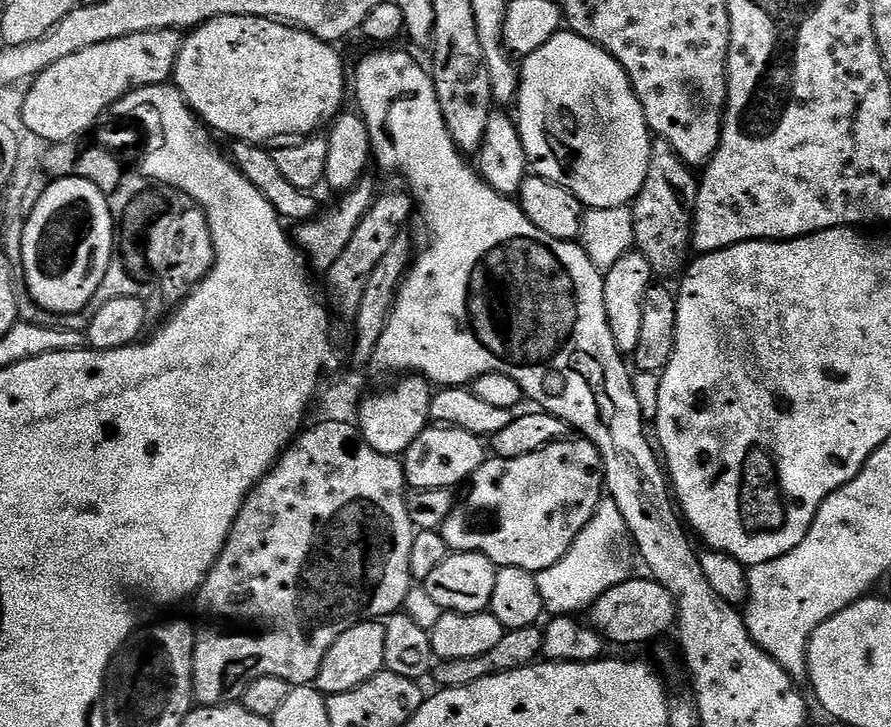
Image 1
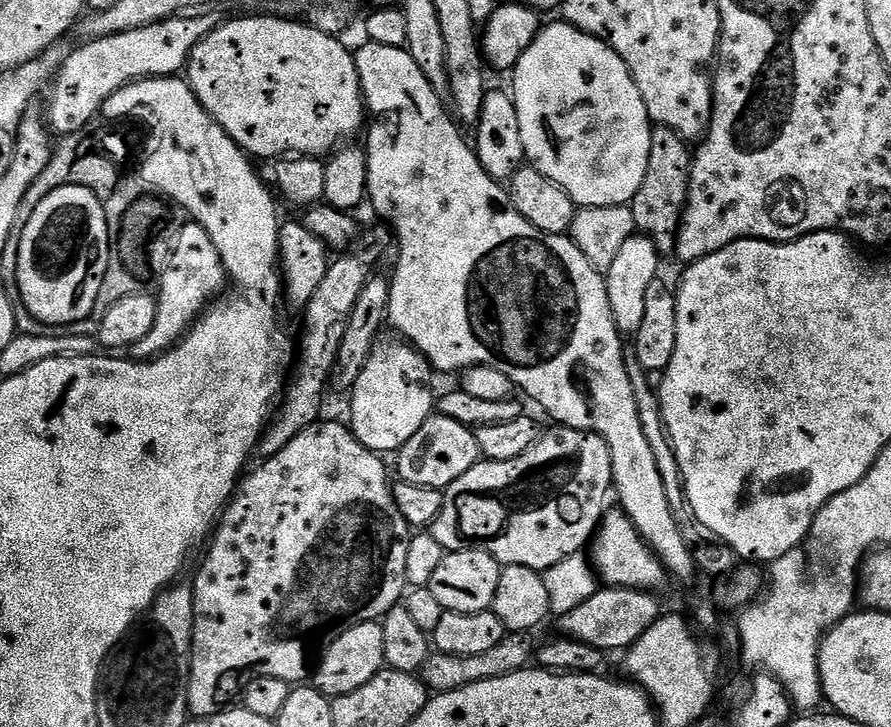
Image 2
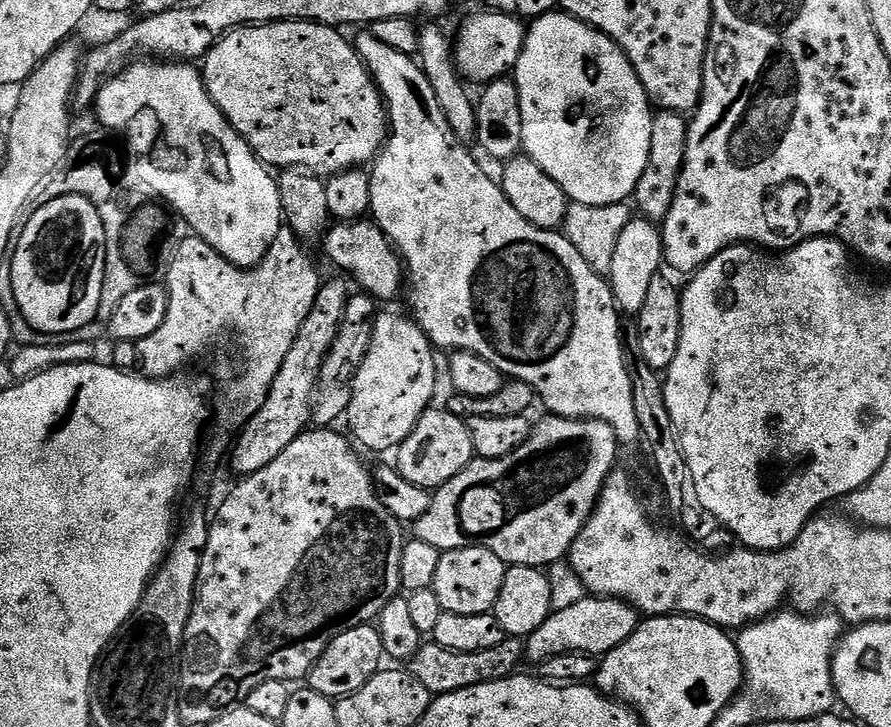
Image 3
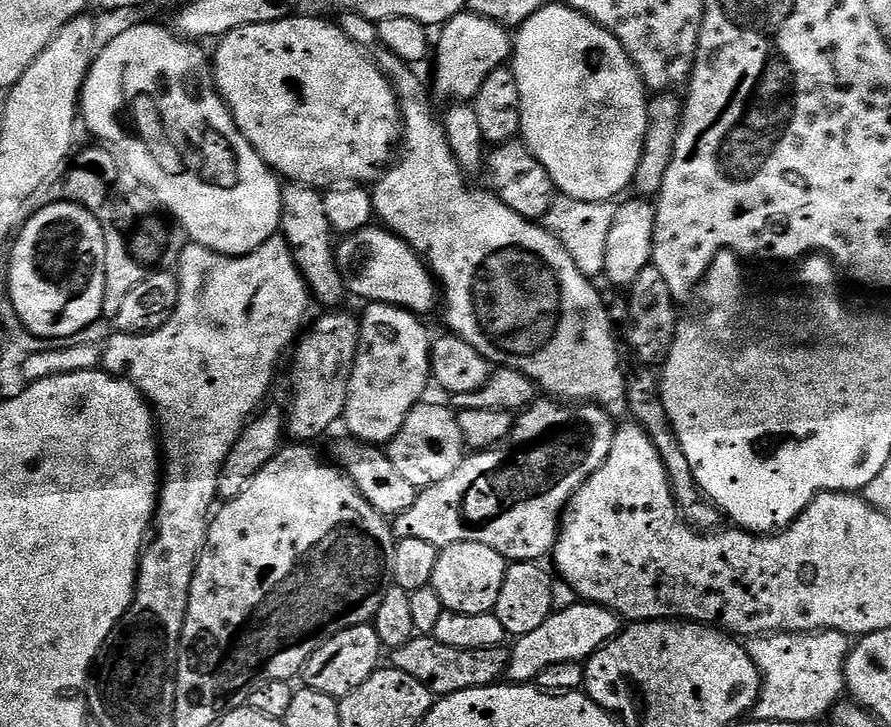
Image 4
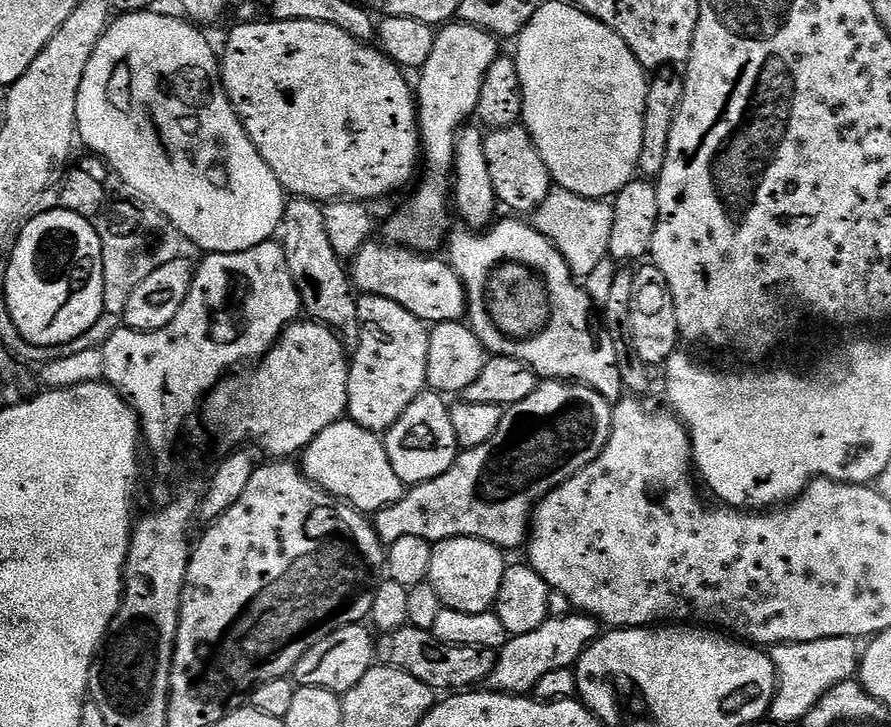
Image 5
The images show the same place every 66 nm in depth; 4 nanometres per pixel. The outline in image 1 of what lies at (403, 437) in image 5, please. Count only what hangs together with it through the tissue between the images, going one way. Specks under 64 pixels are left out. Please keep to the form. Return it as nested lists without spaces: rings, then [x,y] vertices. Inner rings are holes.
[[[429,426],[404,452],[402,463],[404,479],[407,487],[412,490],[422,488],[459,489],[460,483],[471,481],[472,475],[484,465],[486,444],[481,437],[470,434],[466,430]],[[464,480],[464,481],[463,481]]]

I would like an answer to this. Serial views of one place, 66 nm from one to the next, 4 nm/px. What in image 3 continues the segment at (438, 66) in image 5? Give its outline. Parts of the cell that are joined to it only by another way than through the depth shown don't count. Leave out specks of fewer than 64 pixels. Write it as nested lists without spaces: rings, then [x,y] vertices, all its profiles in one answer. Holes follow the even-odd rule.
[[[491,10],[483,11],[474,13],[461,26],[460,33],[454,36],[456,71],[465,81],[473,80],[477,86],[507,77],[515,69],[526,35],[525,25],[517,17]]]

